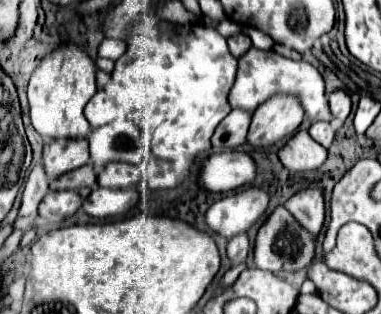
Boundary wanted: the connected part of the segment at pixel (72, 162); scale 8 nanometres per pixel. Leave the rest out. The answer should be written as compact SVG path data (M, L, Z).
M50 139L44 145L42 163L46 167L48 179L56 179L66 171L78 169L90 161L88 139Z

